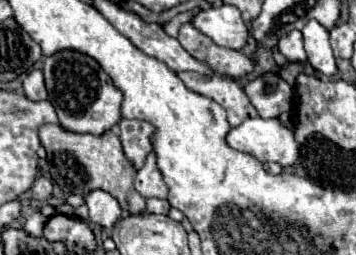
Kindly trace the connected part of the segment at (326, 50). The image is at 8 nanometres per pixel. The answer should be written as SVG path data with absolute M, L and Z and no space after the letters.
M309 20L301 32L305 40L307 60L311 62L311 66L325 76L333 76L337 72L337 66L329 44L329 32L317 20Z

